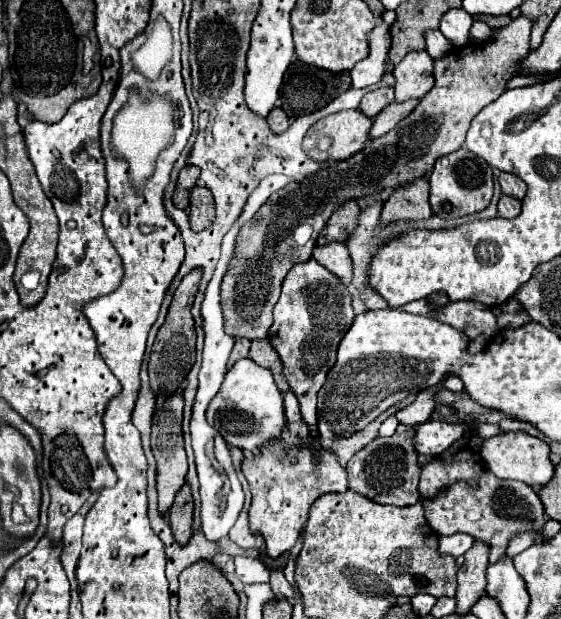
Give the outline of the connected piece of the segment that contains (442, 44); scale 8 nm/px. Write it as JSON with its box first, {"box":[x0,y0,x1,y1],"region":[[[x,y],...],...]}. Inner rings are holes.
{"box":[426,30,452,60],"region":[[[428,30],[426,32],[426,52],[436,60],[450,52],[452,44],[440,34],[440,30]]]}

